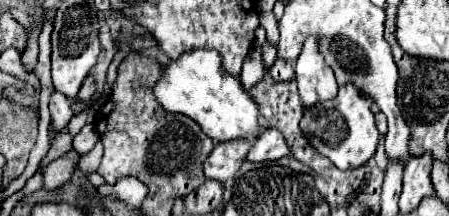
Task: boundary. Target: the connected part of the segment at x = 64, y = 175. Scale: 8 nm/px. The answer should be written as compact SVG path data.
M72 148L70 152L66 152L66 156L46 164L42 168L44 174L44 190L54 190L58 186L62 186L64 182L70 182L74 176L74 168L80 160L80 154Z

